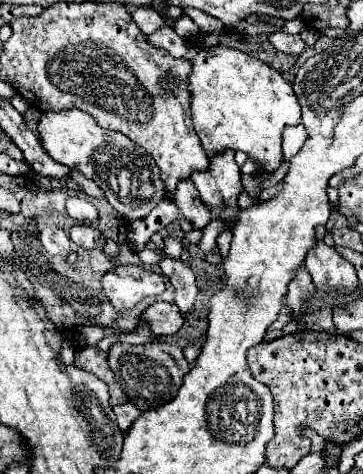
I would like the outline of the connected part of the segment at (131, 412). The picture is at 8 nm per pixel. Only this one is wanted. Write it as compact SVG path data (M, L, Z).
M132 402L118 404L118 406L114 408L114 414L116 414L116 418L118 418L118 426L120 426L124 432L126 432L126 430L130 428L130 424L140 416L138 408L136 408Z

